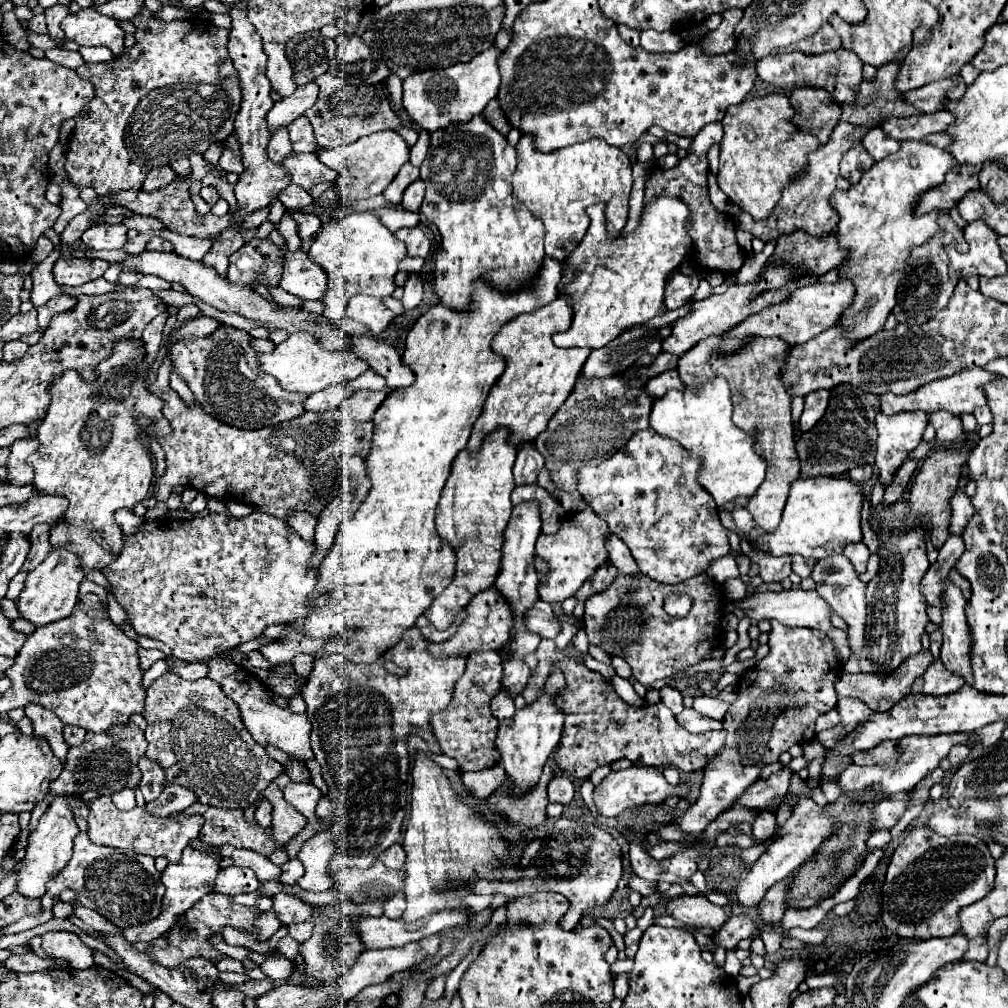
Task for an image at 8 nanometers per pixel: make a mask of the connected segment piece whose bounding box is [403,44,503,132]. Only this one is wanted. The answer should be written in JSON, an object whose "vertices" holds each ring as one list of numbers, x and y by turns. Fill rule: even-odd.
{"vertices":[[493,44,467,64,455,64,445,70,423,70,407,76,403,80,403,106,411,120,429,132,435,132,437,128,447,128,451,122,467,122,471,116,483,112,489,100,497,96,501,82,497,60,501,52,503,50]]}

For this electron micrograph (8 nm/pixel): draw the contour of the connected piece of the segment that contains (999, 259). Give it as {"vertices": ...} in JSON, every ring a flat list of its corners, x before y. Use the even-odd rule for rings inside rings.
{"vertices":[[983,220,969,222,965,226,965,240,969,244,969,254,959,254,955,249,955,242,947,248,949,252,949,270,961,270,963,278,973,274,977,276,997,276,1005,272,1003,252,997,244,999,234,987,226]]}

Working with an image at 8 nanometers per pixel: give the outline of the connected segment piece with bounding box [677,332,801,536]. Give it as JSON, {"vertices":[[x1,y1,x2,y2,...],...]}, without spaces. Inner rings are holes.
{"vertices":[[721,332,717,336,709,336,709,340,701,340,701,344,695,344,685,356,679,358,677,370,681,380,687,388,693,388,693,384,701,384,711,380,713,376,725,376,731,384,731,388,741,390,743,398,735,400,735,412,733,422,743,430,759,430,757,436,757,452,761,452,767,458,767,476,757,488,755,496,751,496,747,510,753,514,757,522,757,530,753,530,753,536,759,536,763,532,773,532,781,520,781,512,789,494,789,486,793,480,799,478,801,462,795,452,795,440,793,440,793,420,791,420,791,396,785,390,781,382,781,368,785,368,785,358,789,344,777,336,763,338,763,336,747,336,741,340,741,346,731,352,719,352,719,346,725,342,729,332]]}

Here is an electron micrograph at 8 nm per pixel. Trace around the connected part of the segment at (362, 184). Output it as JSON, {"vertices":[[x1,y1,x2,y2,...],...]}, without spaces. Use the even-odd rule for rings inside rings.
{"vertices":[[385,130,385,132,375,132,369,136,363,136,357,142,339,146,335,150,323,150,319,154,319,160,325,166,337,170,337,174,339,174,337,194,341,198,347,198,347,200,371,198,371,196,381,194,387,188,387,184,395,178,399,168,405,162,409,162,409,146,397,132]]}

